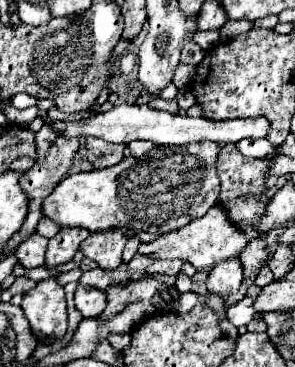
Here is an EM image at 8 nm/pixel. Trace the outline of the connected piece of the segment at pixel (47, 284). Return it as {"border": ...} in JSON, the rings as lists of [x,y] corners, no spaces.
{"border":[[[55,278],[43,280],[33,290],[25,292],[21,308],[33,332],[39,332],[45,338],[57,338],[57,340],[65,336],[67,332],[65,290]]]}

